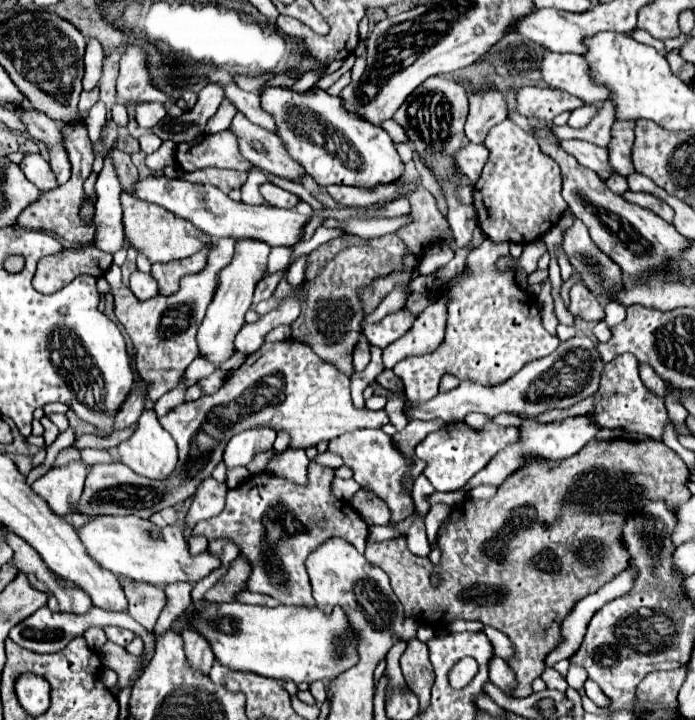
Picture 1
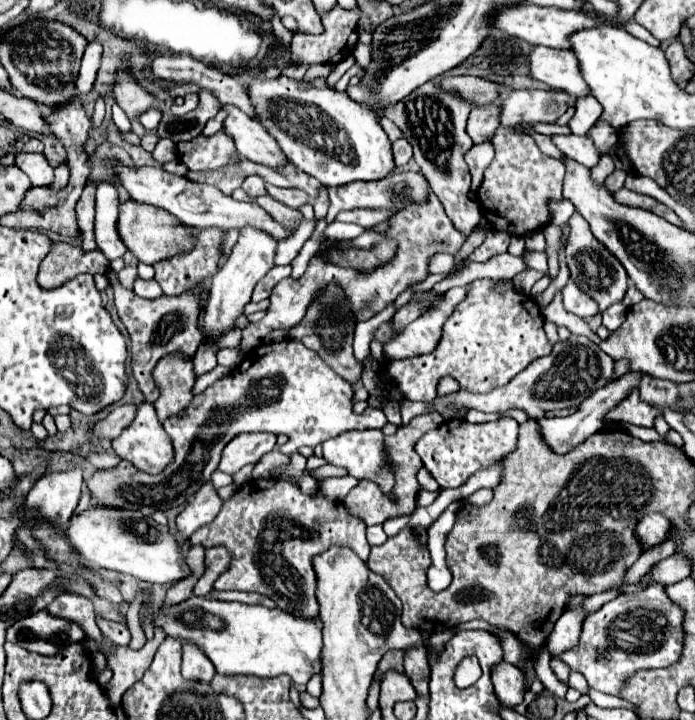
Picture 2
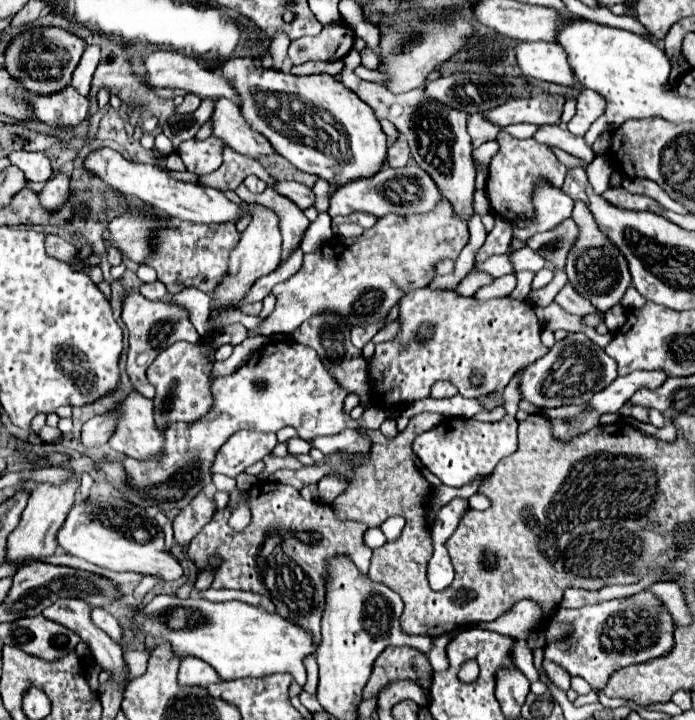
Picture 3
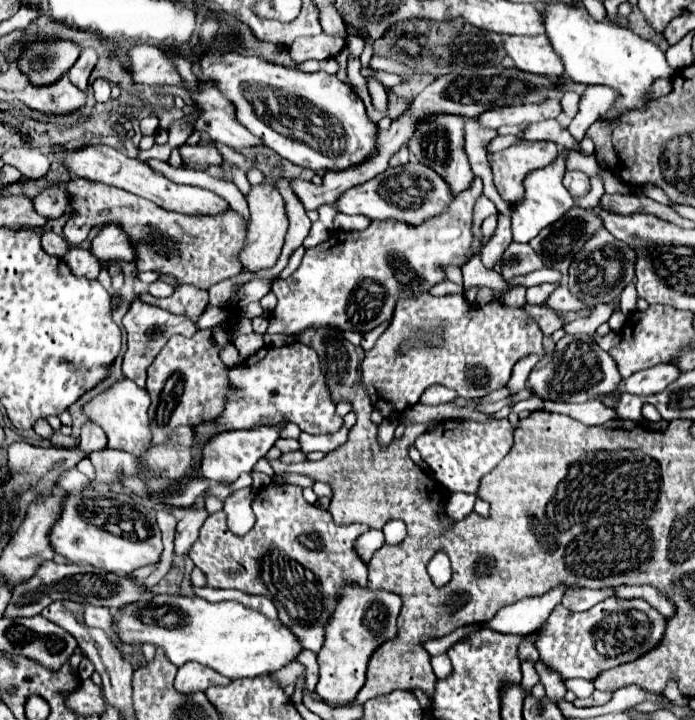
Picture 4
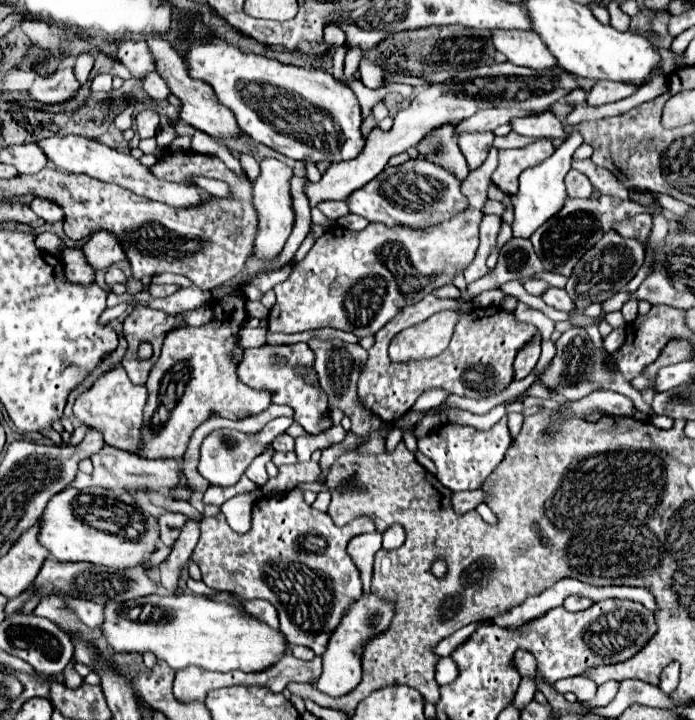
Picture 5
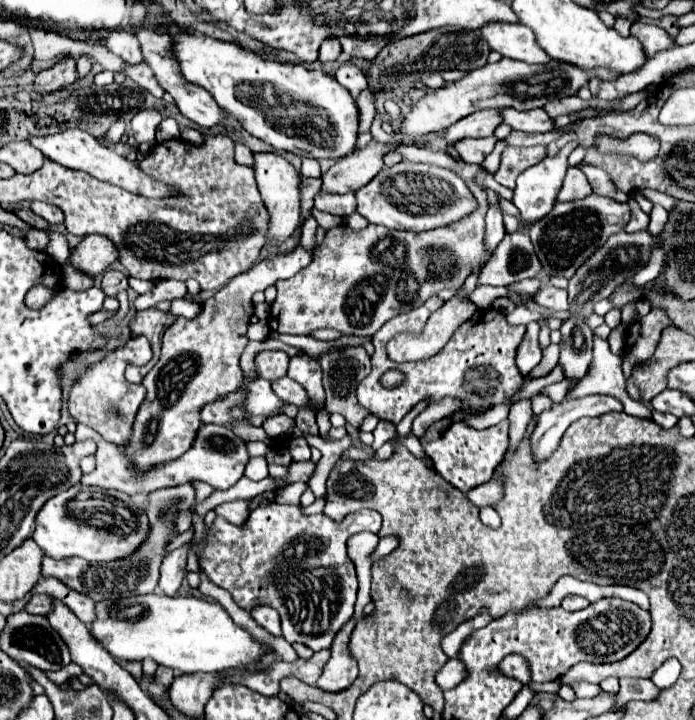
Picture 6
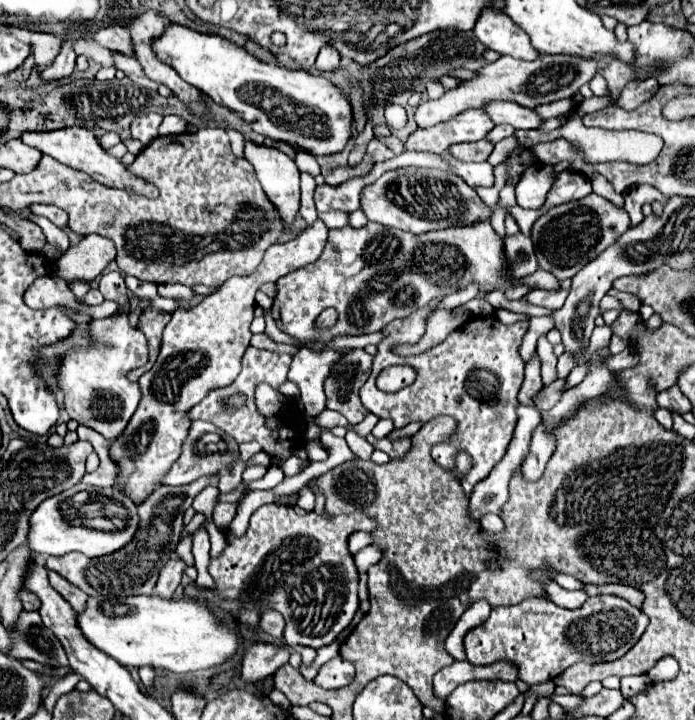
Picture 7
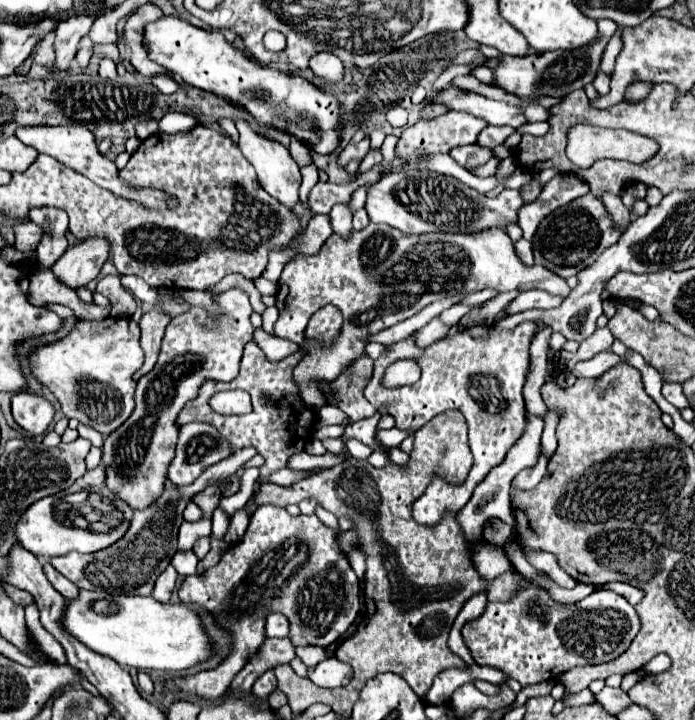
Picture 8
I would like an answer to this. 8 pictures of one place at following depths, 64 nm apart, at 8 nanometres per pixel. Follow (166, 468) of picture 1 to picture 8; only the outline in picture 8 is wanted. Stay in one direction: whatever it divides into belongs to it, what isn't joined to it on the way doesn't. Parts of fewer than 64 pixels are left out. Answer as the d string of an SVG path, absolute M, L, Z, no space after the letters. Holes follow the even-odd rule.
M104 318L104 320L86 320L82 328L74 328L70 336L60 342L38 348L30 354L32 374L48 386L62 404L62 412L68 418L76 418L78 422L98 430L104 438L110 436L116 428L120 428L134 410L134 390L136 382L132 374L144 364L144 350L140 348L140 328L130 318Z

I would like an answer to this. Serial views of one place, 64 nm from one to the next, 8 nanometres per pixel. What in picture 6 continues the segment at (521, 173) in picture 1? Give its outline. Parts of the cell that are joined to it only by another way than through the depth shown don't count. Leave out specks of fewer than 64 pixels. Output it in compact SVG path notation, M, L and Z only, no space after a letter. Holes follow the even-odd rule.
M508 146L502 152L502 162L498 172L494 172L494 180L510 190L516 186L516 178L522 170L538 164L546 158L546 146L532 146L532 148L512 148Z

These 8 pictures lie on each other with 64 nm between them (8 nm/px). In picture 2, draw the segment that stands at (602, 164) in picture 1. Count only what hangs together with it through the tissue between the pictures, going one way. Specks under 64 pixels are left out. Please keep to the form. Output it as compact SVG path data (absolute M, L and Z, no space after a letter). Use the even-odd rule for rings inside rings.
M574 134L552 136L552 140L564 154L568 154L572 160L584 164L586 168L594 168L600 160L600 152L592 144L592 140L586 138L586 136L574 136Z

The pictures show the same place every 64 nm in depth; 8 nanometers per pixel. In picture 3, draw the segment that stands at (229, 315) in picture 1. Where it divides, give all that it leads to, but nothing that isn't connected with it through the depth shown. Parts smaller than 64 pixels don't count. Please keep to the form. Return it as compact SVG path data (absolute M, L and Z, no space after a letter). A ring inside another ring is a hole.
M252 204L250 208L254 208L254 216L252 216L250 224L246 226L246 230L242 232L236 248L230 252L228 270L224 272L218 286L214 288L214 294L212 294L212 300L210 300L210 310L236 308L244 300L244 296L248 294L250 286L258 278L270 274L280 264L282 236L280 236L280 228L278 228L278 216L272 210L268 210L264 206L258 206L258 204Z

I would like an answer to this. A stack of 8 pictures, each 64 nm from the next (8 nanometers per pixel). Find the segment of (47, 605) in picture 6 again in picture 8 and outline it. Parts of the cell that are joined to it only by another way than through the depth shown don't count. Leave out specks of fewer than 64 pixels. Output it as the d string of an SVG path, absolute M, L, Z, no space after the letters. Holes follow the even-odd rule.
M6 584L4 588L6 588L8 596L10 596L10 598L12 598L12 600L14 600L16 604L22 604L22 606L28 606L28 604L32 604L32 602L34 602L32 594L28 594L26 590L18 590L18 588L10 586L10 584Z

